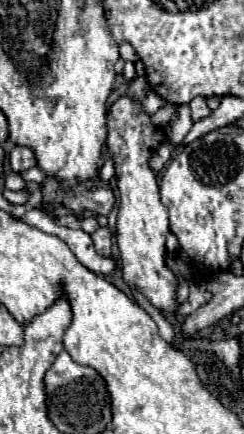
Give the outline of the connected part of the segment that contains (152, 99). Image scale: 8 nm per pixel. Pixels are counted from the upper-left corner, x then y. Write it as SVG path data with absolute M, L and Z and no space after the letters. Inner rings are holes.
M155 92L155 95L149 95L149 99L144 99L143 102L143 110L147 112L148 114L155 114L163 104L165 104L165 101L160 97L156 96L157 93Z

